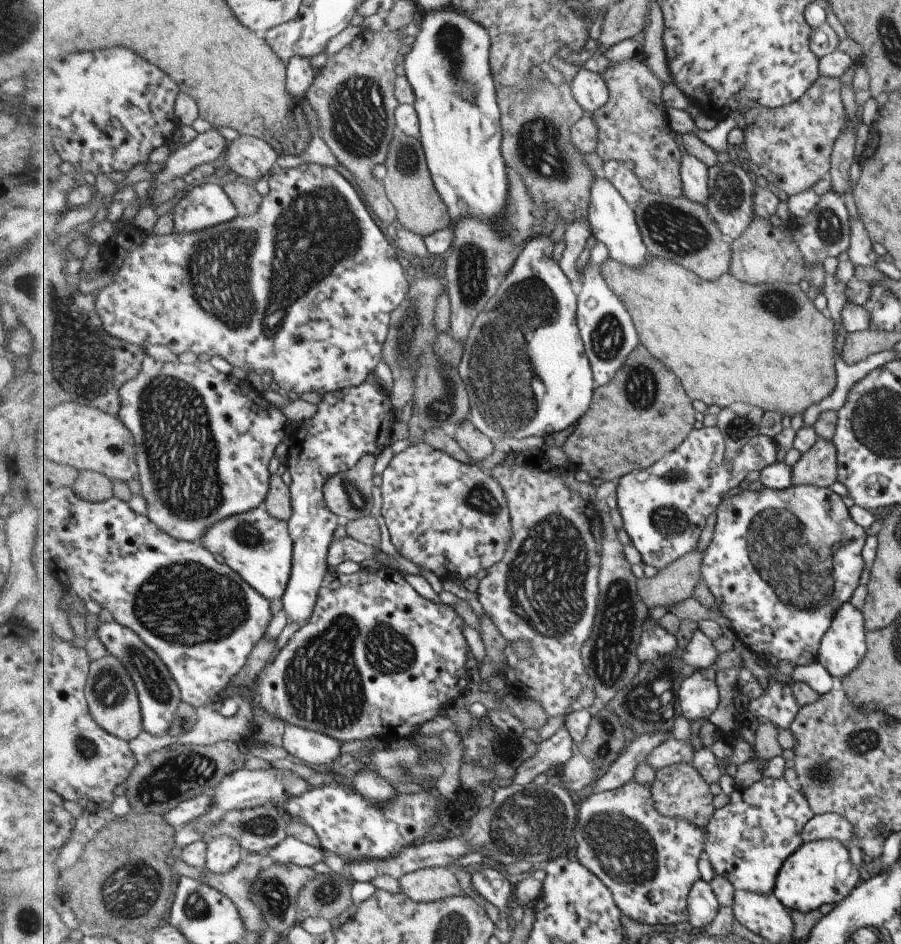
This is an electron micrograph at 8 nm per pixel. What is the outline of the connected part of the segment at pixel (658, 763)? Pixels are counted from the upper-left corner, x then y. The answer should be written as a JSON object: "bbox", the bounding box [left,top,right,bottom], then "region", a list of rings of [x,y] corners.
{"bbox":[647,738,696,769],"region":[[[690,738],[687,740],[667,740],[659,748],[656,746],[647,759],[653,768],[662,769],[675,763],[693,763],[696,751],[692,748]]]}

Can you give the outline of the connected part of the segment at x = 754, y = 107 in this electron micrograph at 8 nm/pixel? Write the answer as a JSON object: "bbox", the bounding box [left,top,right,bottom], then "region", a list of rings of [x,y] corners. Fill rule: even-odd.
{"bbox":[744,76,847,196],"region":[[[820,76],[801,95],[799,100],[784,107],[767,108],[759,103],[750,105],[744,111],[744,144],[749,157],[748,168],[756,176],[763,176],[775,190],[783,190],[788,196],[809,190],[817,180],[821,180],[829,170],[829,154],[835,138],[847,124],[847,116],[841,104],[840,88],[845,79]]]}

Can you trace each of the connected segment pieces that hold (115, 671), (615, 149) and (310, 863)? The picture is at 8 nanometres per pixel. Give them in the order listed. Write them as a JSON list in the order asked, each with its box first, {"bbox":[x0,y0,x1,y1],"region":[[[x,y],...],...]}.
[{"bbox":[86,654,145,742],"region":[[[108,654],[105,658],[92,662],[86,695],[97,724],[100,724],[107,732],[113,733],[113,736],[129,742],[145,730],[137,686],[129,670],[115,656]]]},{"bbox":[593,56,683,197],"region":[[[638,56],[627,62],[613,62],[609,66],[609,72],[602,74],[610,90],[609,102],[603,108],[596,110],[593,120],[599,128],[599,144],[597,155],[604,163],[616,160],[633,162],[636,165],[637,176],[640,177],[646,192],[659,193],[671,197],[683,197],[682,179],[682,155],[675,143],[674,132],[667,120],[667,108],[661,99],[664,82],[649,68],[648,61]]]},{"bbox":[266,834,325,868],"region":[[[287,834],[286,839],[281,844],[275,848],[270,848],[266,853],[270,854],[270,860],[275,863],[281,862],[281,864],[316,868],[319,864],[323,864],[325,851]]]}]

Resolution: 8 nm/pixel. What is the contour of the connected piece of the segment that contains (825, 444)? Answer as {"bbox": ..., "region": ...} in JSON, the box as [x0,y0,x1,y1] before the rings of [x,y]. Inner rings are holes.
{"bbox":[793,438,837,488],"region":[[[817,438],[813,446],[801,454],[799,462],[793,467],[793,485],[813,485],[827,488],[837,481],[836,452],[831,440]]]}

